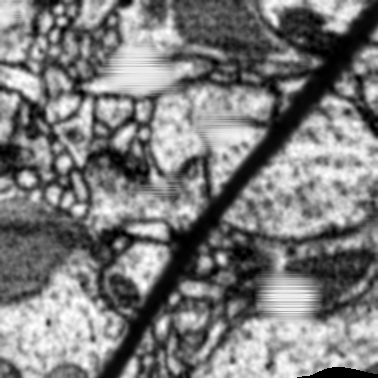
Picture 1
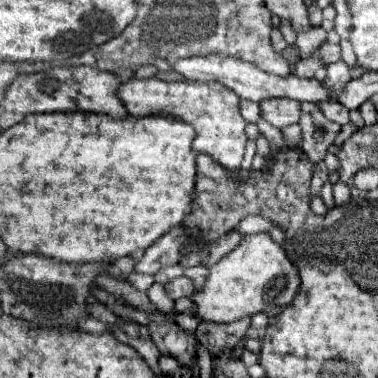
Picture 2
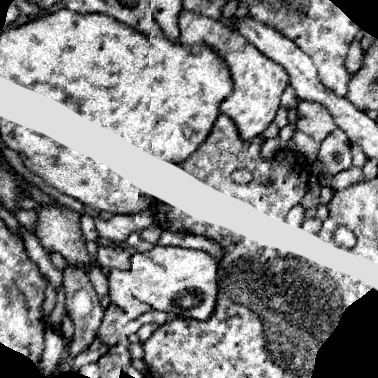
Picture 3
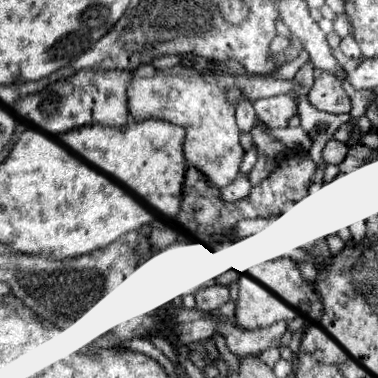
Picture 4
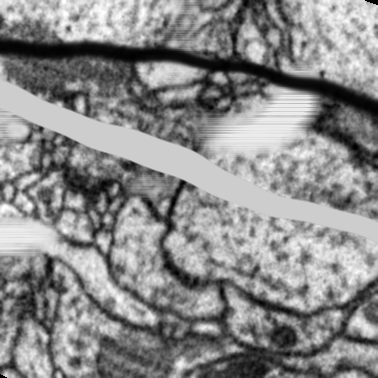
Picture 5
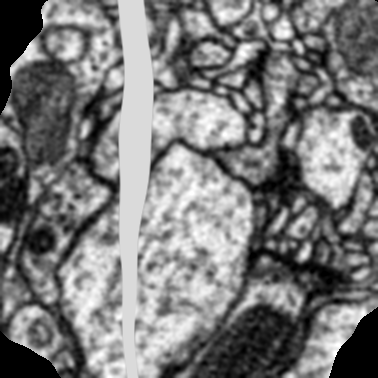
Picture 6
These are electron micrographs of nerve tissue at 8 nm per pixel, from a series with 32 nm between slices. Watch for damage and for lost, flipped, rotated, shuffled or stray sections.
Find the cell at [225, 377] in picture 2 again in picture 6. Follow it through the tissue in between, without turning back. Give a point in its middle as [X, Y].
[377, 232]

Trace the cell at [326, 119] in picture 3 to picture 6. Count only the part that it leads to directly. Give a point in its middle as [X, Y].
[210, 53]

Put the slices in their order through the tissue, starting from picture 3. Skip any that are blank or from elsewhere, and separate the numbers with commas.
3, 5, 2, 1, 4, 6

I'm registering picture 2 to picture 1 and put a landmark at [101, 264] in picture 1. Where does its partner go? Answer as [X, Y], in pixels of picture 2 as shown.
[300, 261]

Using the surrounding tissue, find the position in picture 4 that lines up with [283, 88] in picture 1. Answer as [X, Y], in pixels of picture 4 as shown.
[115, 81]

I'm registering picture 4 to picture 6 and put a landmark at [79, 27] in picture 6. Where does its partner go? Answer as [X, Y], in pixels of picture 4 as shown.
[256, 12]

